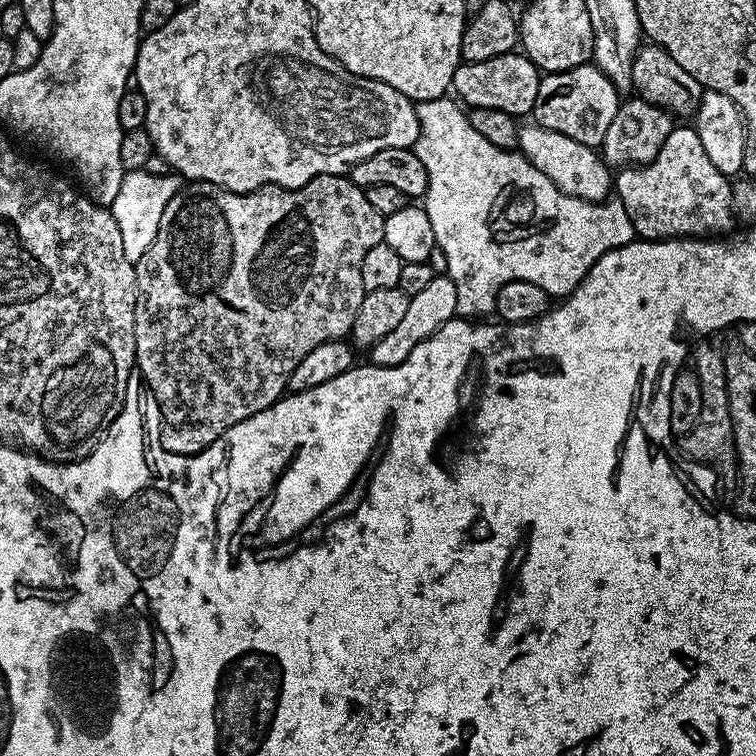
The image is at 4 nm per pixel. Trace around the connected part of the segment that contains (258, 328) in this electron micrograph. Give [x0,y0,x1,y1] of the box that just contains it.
[134,174,384,456]

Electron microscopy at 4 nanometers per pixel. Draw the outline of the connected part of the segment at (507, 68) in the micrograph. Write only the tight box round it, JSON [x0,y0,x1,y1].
[451,50,542,118]

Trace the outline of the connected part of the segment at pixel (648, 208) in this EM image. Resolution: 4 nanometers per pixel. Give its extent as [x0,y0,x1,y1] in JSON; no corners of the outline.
[614,127,734,240]

